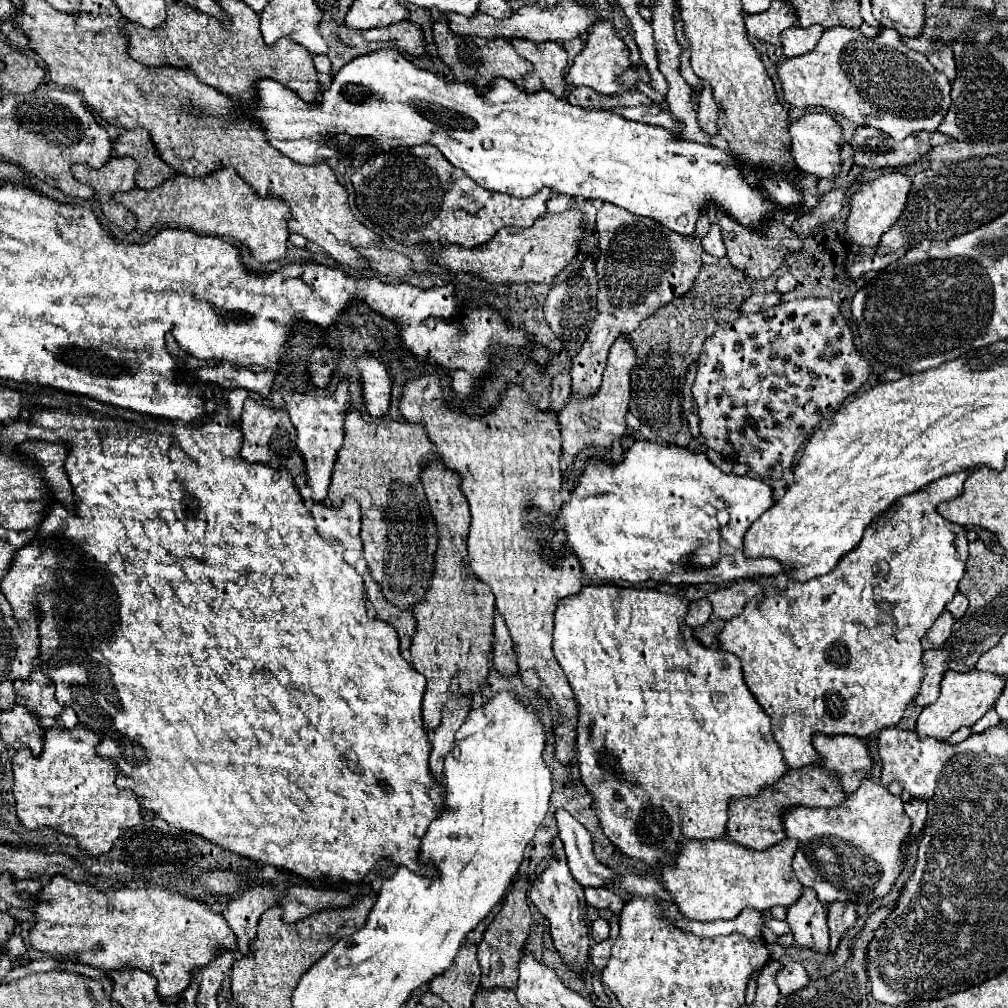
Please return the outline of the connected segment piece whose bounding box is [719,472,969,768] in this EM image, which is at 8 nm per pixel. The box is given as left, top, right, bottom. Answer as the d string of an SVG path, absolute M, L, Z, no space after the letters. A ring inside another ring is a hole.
M959 472L955 476L943 476L941 480L935 480L929 486L925 486L925 488L921 488L921 490L909 494L909 496L903 496L903 498L895 500L883 514L879 514L867 526L859 546L853 548L851 552L847 552L829 574L817 576L817 578L807 580L807 582L789 580L787 588L783 588L783 590L781 588L769 588L765 592L765 600L763 602L759 602L759 604L755 600L747 602L743 612L741 612L741 616L731 618L725 624L725 628L721 630L721 634L719 634L721 648L725 652L733 652L733 654L737 654L741 658L745 684L749 686L749 690L753 692L753 696L757 698L761 708L769 714L771 732L775 736L775 742L783 750L783 756L785 756L785 760L787 760L787 764L791 768L801 768L801 766L819 762L819 756L817 756L817 752L813 750L813 744L811 744L811 736L815 732L823 732L823 734L853 734L857 738L867 738L867 736L875 734L877 730L883 730L887 726L895 726L903 718L905 708L917 696L919 684L923 680L921 638L931 628L931 624L941 616L941 612L945 610L947 602L957 594L957 584L965 576L965 562L967 562L967 556L969 556L969 550L967 550L969 540L966 538L969 530L945 520L943 516L939 516L937 504L941 504L945 500L953 500L955 496L959 496L959 492L963 492L963 484L965 484L967 476L969 476L969 472ZM885 596L893 596L893 602L885 602Z

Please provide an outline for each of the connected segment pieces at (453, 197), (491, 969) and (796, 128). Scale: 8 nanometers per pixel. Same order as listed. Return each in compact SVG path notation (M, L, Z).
M429 144L381 154L363 164L351 180L361 214L401 244L433 242L475 248L489 242L501 228L529 228L547 212L547 200L551 198L549 188L529 198L513 198L485 190Z
M527 874L519 876L513 882L513 888L509 890L507 898L503 900L501 910L487 926L483 940L479 944L479 966L481 966L481 988L515 988L517 984L517 962L521 958L521 950L525 944L525 938L529 936L529 922L531 922L531 910L527 904L527 890L529 890L529 878Z
M825 112L805 114L801 120L791 122L789 134L791 134L791 152L799 170L807 174L815 174L817 178L831 178L839 174L843 164L841 146L839 146L843 138L843 130L831 114L825 114Z

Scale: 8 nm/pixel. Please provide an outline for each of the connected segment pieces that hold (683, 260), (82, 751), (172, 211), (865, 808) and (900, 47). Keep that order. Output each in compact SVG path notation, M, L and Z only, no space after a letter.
M603 204L601 210L597 212L595 230L599 236L599 258L597 258L597 274L599 274L597 312L599 314L593 322L587 342L583 344L583 350L573 358L575 362L571 366L571 376L573 376L571 390L575 392L577 398L589 396L591 392L595 392L599 388L609 348L617 340L619 334L633 332L641 324L641 320L649 318L651 314L657 312L657 308L661 308L663 304L669 304L673 298L683 296L691 288L693 280L697 278L697 274L701 270L701 254L703 254L701 238L709 232L709 216L707 216L707 212L703 212L703 216L699 216L699 224L695 226L695 232L691 236L679 236L677 232L663 228L655 220L633 216L631 212L627 212L623 208L615 208L613 204Z
M77 724L71 730L59 730L59 738L45 738L39 758L31 754L13 756L13 796L19 822L27 830L59 830L75 838L79 848L91 856L109 852L113 840L143 818L137 796L131 790L119 790L115 786L113 762L95 752L97 742L99 736L95 732Z
M221 168L199 178L179 174L153 190L133 188L129 192L115 192L115 200L135 214L139 232L147 232L151 226L163 224L167 228L183 228L195 234L243 242L251 256L261 264L281 260L287 252L287 222L291 218L287 204L277 198L261 200L233 168Z
M863 778L863 784L857 788L857 792L847 794L841 806L833 806L833 808L805 808L805 806L795 806L795 808L787 808L787 812L783 812L783 828L785 828L787 836L789 836L789 838L795 838L797 842L803 844L803 856L795 856L795 874L797 874L797 878L799 878L799 882L801 882L803 886L809 886L809 888L813 888L813 890L817 892L817 898L819 898L823 904L829 904L829 902L833 902L833 900L855 902L855 904L857 904L857 902L867 902L867 904L869 904L869 902L873 902L875 898L883 898L883 896L891 890L893 882L897 880L897 876L899 876L899 872L901 872L901 866L903 866L903 862L901 862L901 844L903 844L905 836L909 834L909 826L911 826L911 818L909 818L909 816L905 814L905 810L903 810L903 800L901 800L899 796L893 796L887 788L875 784L875 782L869 780L869 778Z
M835 26L835 28L829 28L823 32L823 36L813 52L807 52L797 58L783 58L777 62L775 68L777 68L777 78L781 82L785 100L791 106L795 106L795 108L821 106L825 110L845 116L847 120L851 120L859 126L879 128L895 140L903 140L921 130L935 130L935 124L939 124L945 118L945 114L951 106L949 80L931 66L931 62L925 58L925 54L915 52L915 50L907 48L905 44L901 44L899 32L895 32L895 30L883 30L875 38L865 38L855 28Z

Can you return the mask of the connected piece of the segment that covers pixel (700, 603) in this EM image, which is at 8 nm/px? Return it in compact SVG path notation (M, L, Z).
M701 598L697 602L689 604L689 614L687 614L687 624L689 626L703 626L711 616L711 604L707 598Z

